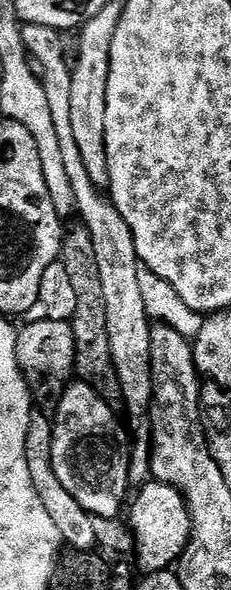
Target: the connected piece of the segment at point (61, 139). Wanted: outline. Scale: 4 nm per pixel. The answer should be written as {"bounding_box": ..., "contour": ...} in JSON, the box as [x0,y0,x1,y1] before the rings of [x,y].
{"bounding_box":[22,25,153,486],"contour":[[[44,25],[22,26],[23,42],[34,64],[41,70],[41,80],[45,96],[49,98],[49,112],[53,114],[53,131],[57,131],[57,143],[61,146],[61,163],[69,175],[69,187],[73,187],[77,217],[92,236],[94,254],[97,255],[98,270],[101,273],[102,290],[105,293],[106,314],[108,315],[109,351],[117,379],[120,380],[122,408],[127,408],[131,420],[129,437],[135,442],[129,448],[129,482],[132,486],[146,485],[151,476],[151,400],[153,399],[153,375],[151,374],[151,330],[152,318],[147,316],[145,295],[141,295],[139,270],[141,262],[137,247],[133,243],[133,233],[129,223],[117,211],[110,196],[101,194],[100,186],[89,179],[85,163],[81,160],[81,147],[73,139],[73,126],[69,120],[69,94],[72,66],[69,57],[63,54],[63,37],[60,30]]]}

